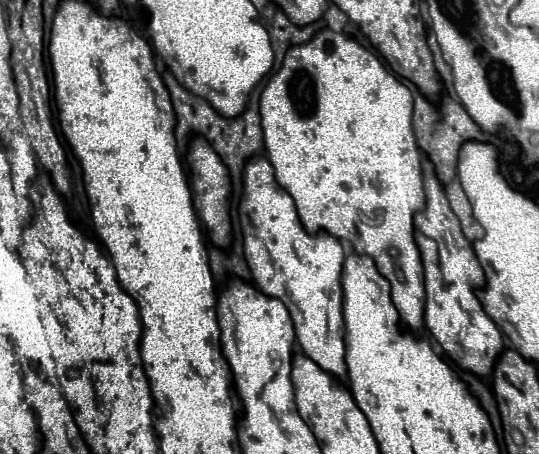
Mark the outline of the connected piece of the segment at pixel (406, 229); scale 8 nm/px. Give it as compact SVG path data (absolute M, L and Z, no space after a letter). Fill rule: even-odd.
M322 30L316 34L314 40L300 44L300 46L292 46L286 52L284 64L280 68L278 74L274 74L268 82L268 86L264 88L262 96L260 96L260 116L262 116L262 132L264 132L264 146L266 146L266 156L270 160L270 164L274 166L274 176L276 182L294 198L296 208L298 208L298 216L306 228L308 234L318 234L320 230L326 230L328 234L332 234L334 238L344 238L354 246L356 254L368 254L374 258L378 272L388 278L388 282L392 284L392 302L396 306L396 310L400 312L400 326L404 330L412 330L412 332L420 332L424 328L424 302L426 302L426 294L424 294L424 266L422 266L422 258L420 258L420 250L414 242L414 214L424 210L424 188L422 188L422 166L420 166L420 152L418 152L418 144L412 132L412 112L414 112L414 104L412 104L412 94L406 86L402 86L380 62L378 58L368 52L366 48L362 48L356 40L352 40L346 34L338 34L332 30ZM396 246L400 250L398 256L398 264L404 268L406 272L406 284L400 284L394 276L394 260L388 256L388 248Z

